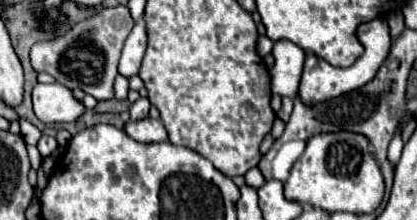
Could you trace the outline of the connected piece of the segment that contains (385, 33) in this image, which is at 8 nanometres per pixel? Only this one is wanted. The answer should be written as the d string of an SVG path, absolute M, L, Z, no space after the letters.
M379 16L379 18L371 20L371 22L363 22L363 24L359 24L359 30L355 32L355 36L359 38L365 52L349 68L335 68L327 60L323 60L323 58L319 58L315 54L307 54L305 70L303 70L301 84L299 84L299 94L297 94L305 104L325 102L329 98L337 98L339 94L357 90L359 86L365 86L377 74L379 66L383 64L383 60L387 58L387 54L391 50L391 42L393 42L391 34L389 34L387 20L381 20L381 16Z

